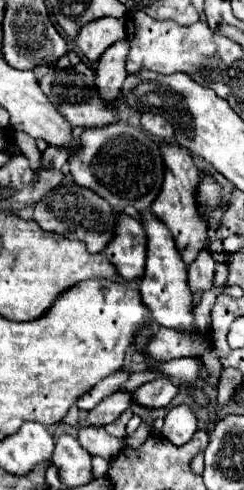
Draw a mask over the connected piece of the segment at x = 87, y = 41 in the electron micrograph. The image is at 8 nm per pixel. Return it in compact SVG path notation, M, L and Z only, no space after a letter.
M99 18L93 22L87 22L79 36L75 38L75 46L87 56L89 62L97 62L99 56L117 40L125 36L125 20L123 18Z

